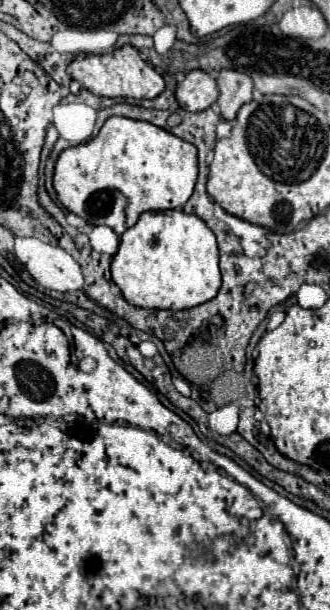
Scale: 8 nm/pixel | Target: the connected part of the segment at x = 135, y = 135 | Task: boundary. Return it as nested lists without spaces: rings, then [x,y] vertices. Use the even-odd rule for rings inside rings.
[[[111,116],[93,140],[63,150],[55,164],[55,176],[53,176],[55,192],[69,212],[81,216],[85,222],[93,226],[105,224],[113,228],[117,234],[123,234],[129,226],[133,226],[143,212],[173,210],[177,206],[183,206],[193,194],[195,182],[197,182],[197,148],[193,144],[149,122],[139,122],[121,116]]]

